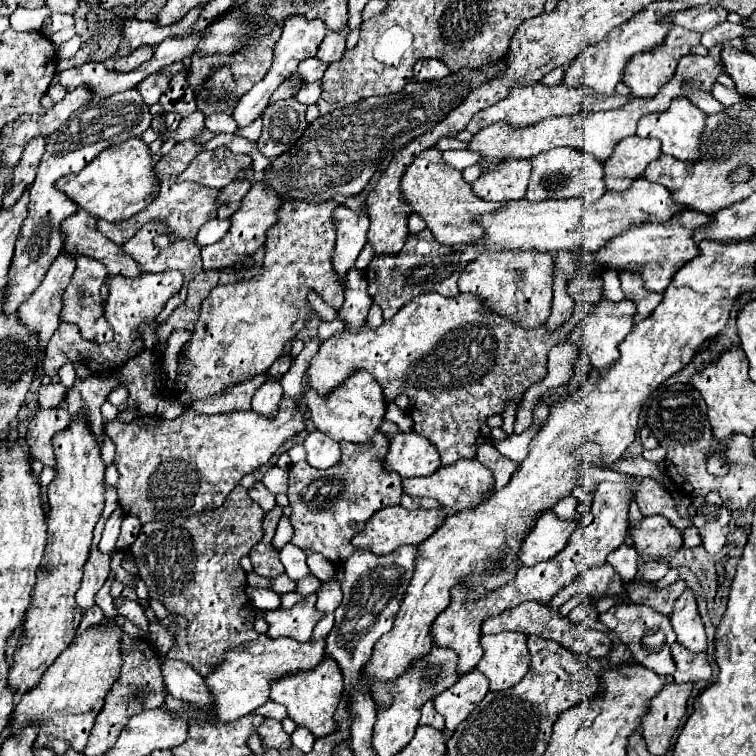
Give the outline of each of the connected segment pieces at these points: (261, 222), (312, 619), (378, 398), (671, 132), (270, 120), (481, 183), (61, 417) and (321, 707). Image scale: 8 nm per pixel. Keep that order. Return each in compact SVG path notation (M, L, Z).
M256 182L250 188L250 192L244 196L242 206L238 208L238 212L230 216L230 230L226 232L226 236L222 240L218 240L216 244L210 244L210 246L202 248L204 270L206 272L222 270L222 268L228 268L228 266L232 266L236 262L242 262L244 258L252 256L264 244L266 230L276 224L276 210L280 208L280 204L282 204L282 200L274 192L268 192L264 188L264 184Z
M316 594L306 596L302 602L294 604L290 610L272 610L264 612L264 620L270 624L268 636L280 638L288 636L298 642L308 642L312 636L312 628L324 614L316 610Z
M352 372L352 376L344 380L344 384L336 386L336 392L332 392L332 396L316 396L312 388L304 388L302 402L310 408L310 418L314 426L336 442L368 442L372 434L380 428L386 412L382 388L368 372Z
M672 100L668 112L652 112L652 116L642 116L636 134L644 138L658 138L662 142L662 152L678 160L698 160L700 134L704 130L706 114L700 112L694 104L684 100Z
M296 98L272 102L262 116L262 136L258 148L266 158L276 158L286 152L306 128L306 106Z
M508 160L498 166L490 166L472 184L472 190L482 200L518 200L526 196L532 166L528 160Z
M56 406L56 408L48 408L48 410L40 410L28 424L26 430L26 444L30 454L40 460L44 466L52 466L56 464L54 460L54 450L52 450L52 442L50 438L60 432L62 428L68 428L72 416L68 414L68 410Z
M326 656L316 668L312 668L308 672L296 672L296 674L288 674L288 676L280 676L280 678L272 680L270 700L284 704L288 710L288 716L298 726L308 728L316 738L320 738L320 736L330 734L336 728L332 716L340 704L342 690L344 690L344 682L342 682L340 666L336 664L336 660Z

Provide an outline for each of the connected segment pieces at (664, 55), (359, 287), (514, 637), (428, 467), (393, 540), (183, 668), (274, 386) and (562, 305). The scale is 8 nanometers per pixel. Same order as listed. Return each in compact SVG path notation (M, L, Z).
M672 26L666 40L662 44L658 44L656 48L648 50L648 52L640 52L636 56L632 56L632 60L628 60L628 64L624 66L624 76L622 82L632 90L634 96L642 96L642 98L650 98L654 96L676 72L676 64L682 56L690 54L694 46L700 44L700 34L690 32L682 26Z
M356 268L348 270L344 282L344 294L346 300L338 310L338 318L344 322L344 328L352 328L352 332L356 332L356 328L360 328L366 322L368 310L372 306L372 298L366 292L366 280L362 270Z
M520 632L488 634L480 640L484 656L478 670L490 680L490 690L506 690L518 684L530 670L530 652L526 636Z
M398 432L390 440L390 452L384 464L402 478L430 476L440 468L440 456L436 456L436 448L432 448L424 436L416 436L416 432Z
M402 506L382 508L380 512L376 512L366 522L366 528L352 538L352 546L354 548L370 548L376 554L388 554L388 552L394 552L396 548L400 548L404 544L420 544L432 532L436 532L436 528L444 522L446 514L448 514L448 510L444 510L444 508L438 508L438 510L414 510L414 512L410 512L410 510L402 508Z
M160 658L160 670L164 676L166 690L180 700L188 700L200 708L208 708L212 702L208 696L208 688L202 680L202 676L190 668L190 664L184 664L180 660L168 660Z
M266 380L254 394L252 398L252 410L262 414L262 416L276 416L278 412L278 406L280 406L280 400L282 400L282 386L278 382L270 382Z
M556 264L556 278L554 278L554 304L552 304L552 314L546 320L548 330L558 328L564 320L568 320L574 314L576 302L572 296L568 296L566 292L566 280L562 274L562 268Z

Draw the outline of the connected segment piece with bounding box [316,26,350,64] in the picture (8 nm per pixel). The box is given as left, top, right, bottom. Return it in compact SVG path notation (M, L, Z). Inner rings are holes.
M342 28L338 32L330 32L324 36L318 52L316 52L316 58L320 58L324 64L332 64L332 62L338 62L342 58L342 52L346 48L346 36L348 36L350 28Z

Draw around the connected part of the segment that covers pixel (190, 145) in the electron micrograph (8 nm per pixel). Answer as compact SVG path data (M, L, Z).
M186 140L186 142L180 142L176 144L156 166L156 176L158 176L158 182L160 182L160 192L158 196L142 210L138 212L136 216L128 218L122 222L122 230L127 234L127 239L134 236L144 224L152 222L152 220L160 220L164 222L172 236L178 238L184 238L184 240L192 240L196 238L198 230L210 220L210 218L216 218L216 196L218 196L218 190L216 188L204 188L196 182L186 182L180 178L180 174L188 168L188 164L198 156L200 148L192 142L192 140Z

